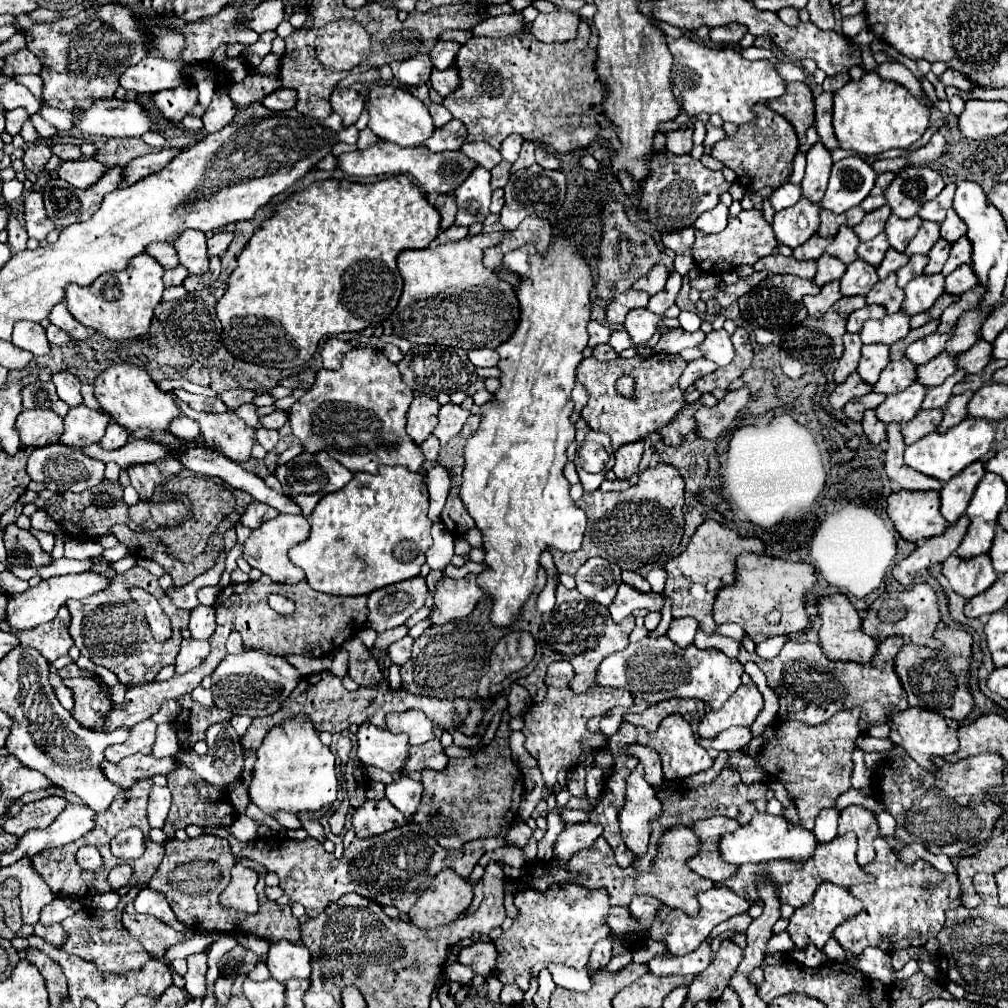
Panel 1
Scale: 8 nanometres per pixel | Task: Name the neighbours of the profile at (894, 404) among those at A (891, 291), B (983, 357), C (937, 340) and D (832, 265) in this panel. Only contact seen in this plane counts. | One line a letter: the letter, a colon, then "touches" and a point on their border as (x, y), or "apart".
A: apart
B: apart
C: apart
D: apart

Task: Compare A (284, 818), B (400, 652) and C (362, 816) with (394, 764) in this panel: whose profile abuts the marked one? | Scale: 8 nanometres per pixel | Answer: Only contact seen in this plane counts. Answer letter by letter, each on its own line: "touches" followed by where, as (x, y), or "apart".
A: apart
B: apart
C: apart

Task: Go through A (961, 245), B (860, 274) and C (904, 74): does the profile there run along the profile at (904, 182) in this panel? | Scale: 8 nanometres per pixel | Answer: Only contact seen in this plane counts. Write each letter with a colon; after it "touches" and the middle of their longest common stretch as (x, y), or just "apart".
A: apart
B: apart
C: apart

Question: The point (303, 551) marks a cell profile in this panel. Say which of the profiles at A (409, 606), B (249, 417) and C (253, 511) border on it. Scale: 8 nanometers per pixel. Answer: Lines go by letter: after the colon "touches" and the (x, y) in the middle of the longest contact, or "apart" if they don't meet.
A: touches (392, 583)
B: apart
C: apart

